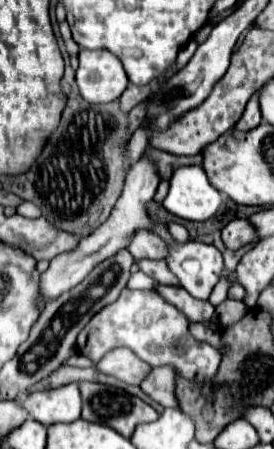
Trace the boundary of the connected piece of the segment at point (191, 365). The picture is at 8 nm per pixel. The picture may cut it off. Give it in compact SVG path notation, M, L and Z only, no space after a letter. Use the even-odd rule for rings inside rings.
M124 289L118 301L106 305L100 313L96 313L78 335L78 351L90 357L94 363L116 347L132 349L142 361L152 367L174 365L176 375L192 381L212 379L220 363L220 351L210 343L194 339L188 331L188 319L154 291Z

